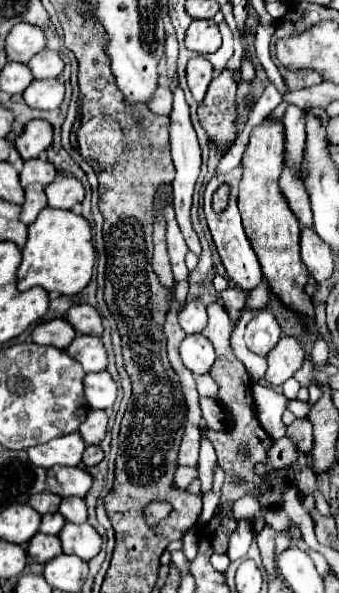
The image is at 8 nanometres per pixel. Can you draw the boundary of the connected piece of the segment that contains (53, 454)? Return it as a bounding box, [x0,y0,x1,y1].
[27,433,85,469]

